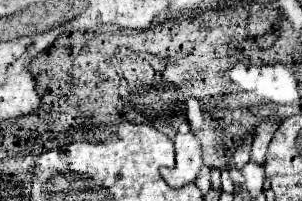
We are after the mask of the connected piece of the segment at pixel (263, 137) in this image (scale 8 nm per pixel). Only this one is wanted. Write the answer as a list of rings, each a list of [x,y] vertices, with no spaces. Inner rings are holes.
[[[266,118],[260,122],[260,126],[256,128],[256,134],[254,134],[254,144],[252,144],[252,160],[256,162],[264,162],[264,154],[268,150],[268,144],[274,136],[274,132],[278,130],[282,120],[276,120],[276,118]]]

